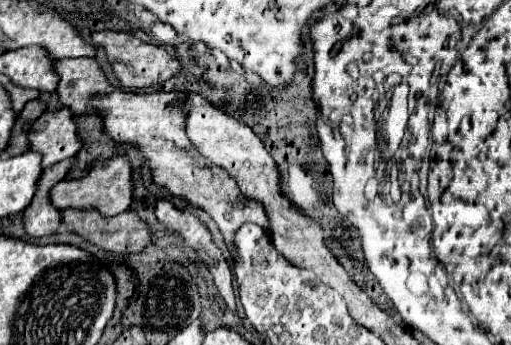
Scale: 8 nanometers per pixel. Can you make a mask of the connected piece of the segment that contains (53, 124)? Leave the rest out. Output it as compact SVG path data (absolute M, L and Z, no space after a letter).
M63 107L55 113L43 113L31 125L29 151L41 155L41 167L51 167L79 151L81 141L71 117L71 111Z

